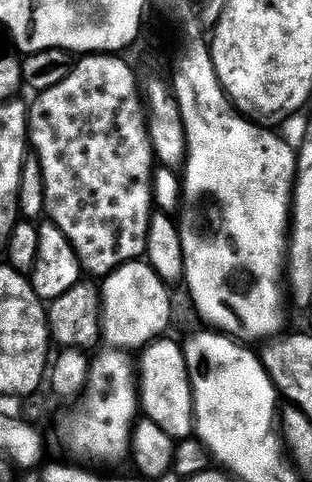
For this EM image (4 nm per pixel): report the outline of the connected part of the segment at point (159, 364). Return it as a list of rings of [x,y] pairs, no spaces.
[[[159,339],[153,345],[141,350],[142,365],[137,366],[140,409],[145,420],[156,423],[175,439],[186,439],[195,432],[194,428],[194,392],[190,386],[190,376],[186,366],[186,354],[181,344]]]

